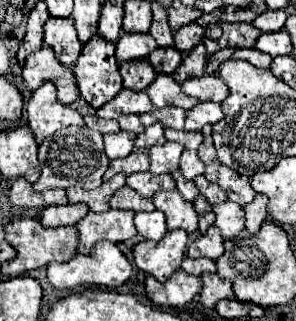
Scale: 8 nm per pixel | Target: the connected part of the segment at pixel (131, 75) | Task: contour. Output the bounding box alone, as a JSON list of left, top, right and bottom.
[120,60,156,92]

